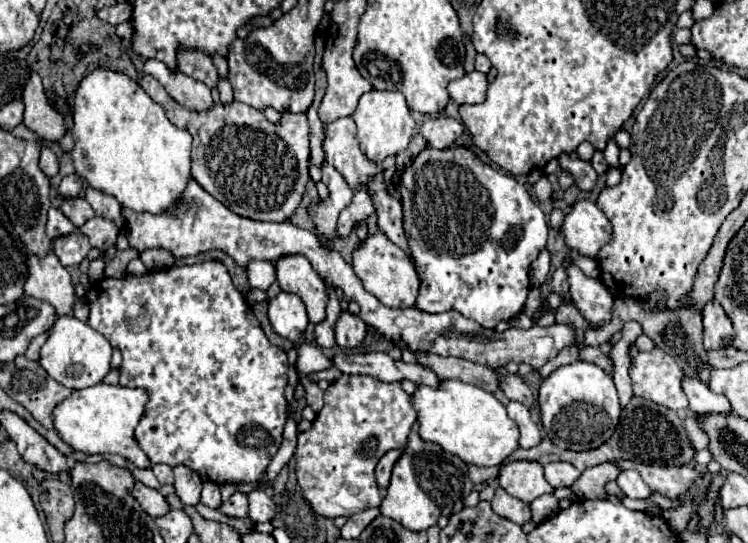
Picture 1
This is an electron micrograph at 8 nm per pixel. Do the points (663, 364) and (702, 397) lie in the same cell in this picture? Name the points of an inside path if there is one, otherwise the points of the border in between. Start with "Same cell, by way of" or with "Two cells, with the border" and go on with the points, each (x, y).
Two cells, with the border (685, 376), (682, 381), (682, 387), (684, 388), (685, 396), (688, 398), (689, 401), (688, 411)

